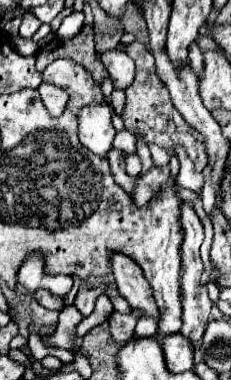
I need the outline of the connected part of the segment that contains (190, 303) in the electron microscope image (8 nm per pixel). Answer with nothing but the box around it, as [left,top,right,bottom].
[181,204,213,350]

